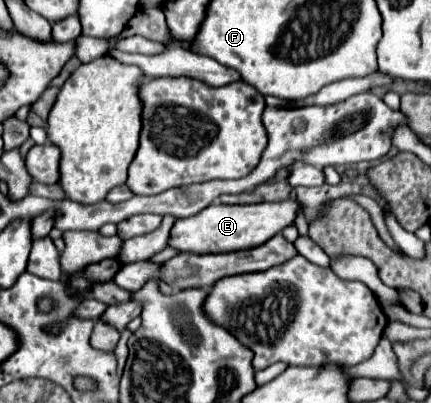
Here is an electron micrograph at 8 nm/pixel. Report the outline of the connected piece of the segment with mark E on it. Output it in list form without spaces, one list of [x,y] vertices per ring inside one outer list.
[[[293,198],[283,202],[261,202],[261,204],[245,204],[245,206],[211,204],[209,208],[201,210],[195,216],[177,220],[175,226],[171,228],[169,246],[177,248],[179,252],[195,252],[195,254],[255,248],[271,240],[271,236],[279,234],[283,228],[295,224],[299,208],[301,208],[301,202]]]

